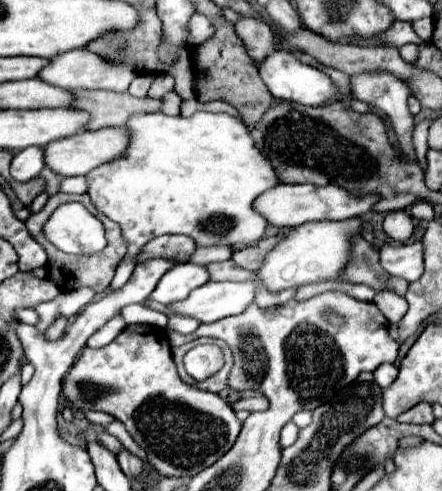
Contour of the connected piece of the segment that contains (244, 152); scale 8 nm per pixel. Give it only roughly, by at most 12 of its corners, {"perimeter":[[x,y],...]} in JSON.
{"perimeter":[[131,116],[87,174],[127,252],[155,236],[253,246],[281,182],[241,118]]}

